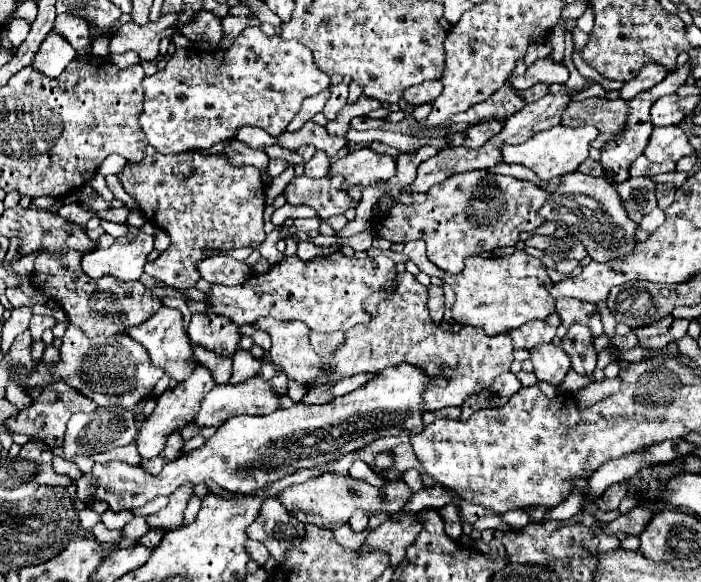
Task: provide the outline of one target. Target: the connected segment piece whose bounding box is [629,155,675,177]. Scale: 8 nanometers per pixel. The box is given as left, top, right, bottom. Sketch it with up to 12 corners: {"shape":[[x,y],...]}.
{"shape":[[639,155],[629,173],[659,175],[675,169],[673,161],[651,163]]}

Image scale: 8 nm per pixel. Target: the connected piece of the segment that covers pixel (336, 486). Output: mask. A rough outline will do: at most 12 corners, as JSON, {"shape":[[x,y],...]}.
{"shape":[[349,475],[287,487],[279,501],[299,521],[331,531],[355,509],[379,511],[383,489]]}

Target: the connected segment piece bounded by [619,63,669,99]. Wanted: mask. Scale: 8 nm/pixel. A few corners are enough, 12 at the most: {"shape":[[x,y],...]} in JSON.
{"shape":[[647,63],[635,79],[623,85],[621,99],[661,83],[669,71]]}

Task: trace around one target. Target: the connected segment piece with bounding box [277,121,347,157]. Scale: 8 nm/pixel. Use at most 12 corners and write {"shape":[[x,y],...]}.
{"shape":[[305,123],[295,133],[279,135],[277,145],[295,151],[301,145],[333,157],[347,143],[325,125]]}

